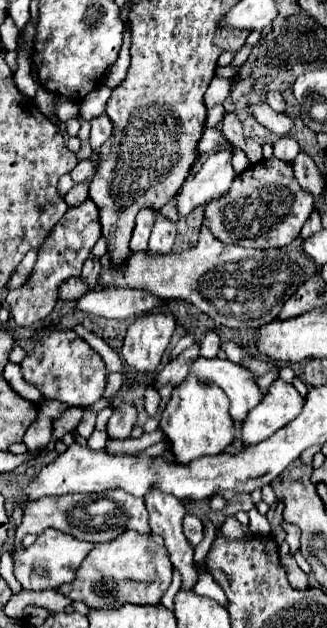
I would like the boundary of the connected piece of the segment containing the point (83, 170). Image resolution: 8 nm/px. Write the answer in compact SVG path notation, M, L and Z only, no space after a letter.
M83 160L83 162L79 162L79 164L73 168L71 178L73 178L75 184L79 184L79 182L91 180L91 178L95 176L95 172L97 172L97 164L95 164L93 160Z

